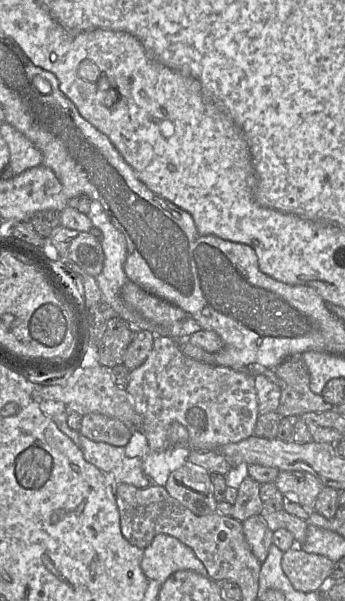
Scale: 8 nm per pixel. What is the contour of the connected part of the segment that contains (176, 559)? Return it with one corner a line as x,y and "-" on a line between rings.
157,534
143,550
141,569
148,580
162,585
173,573
192,570
209,578
203,563
190,547
168,534

